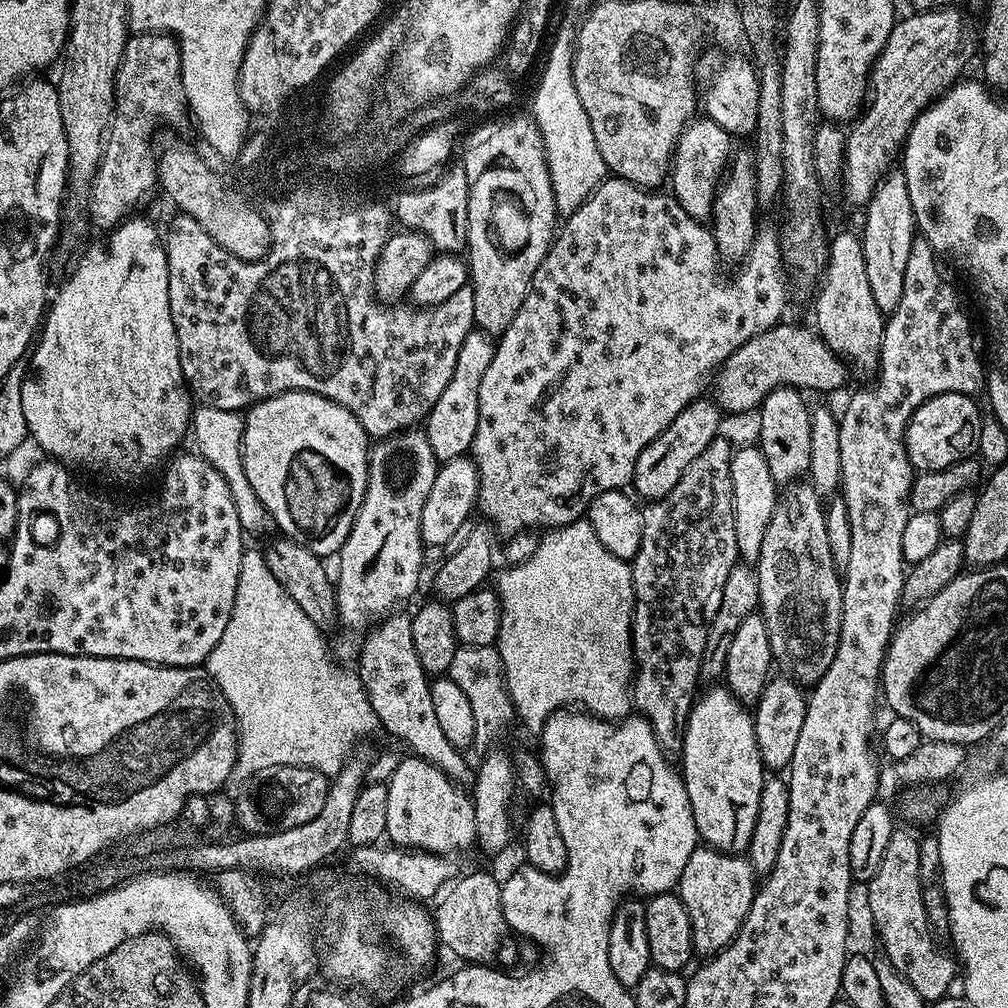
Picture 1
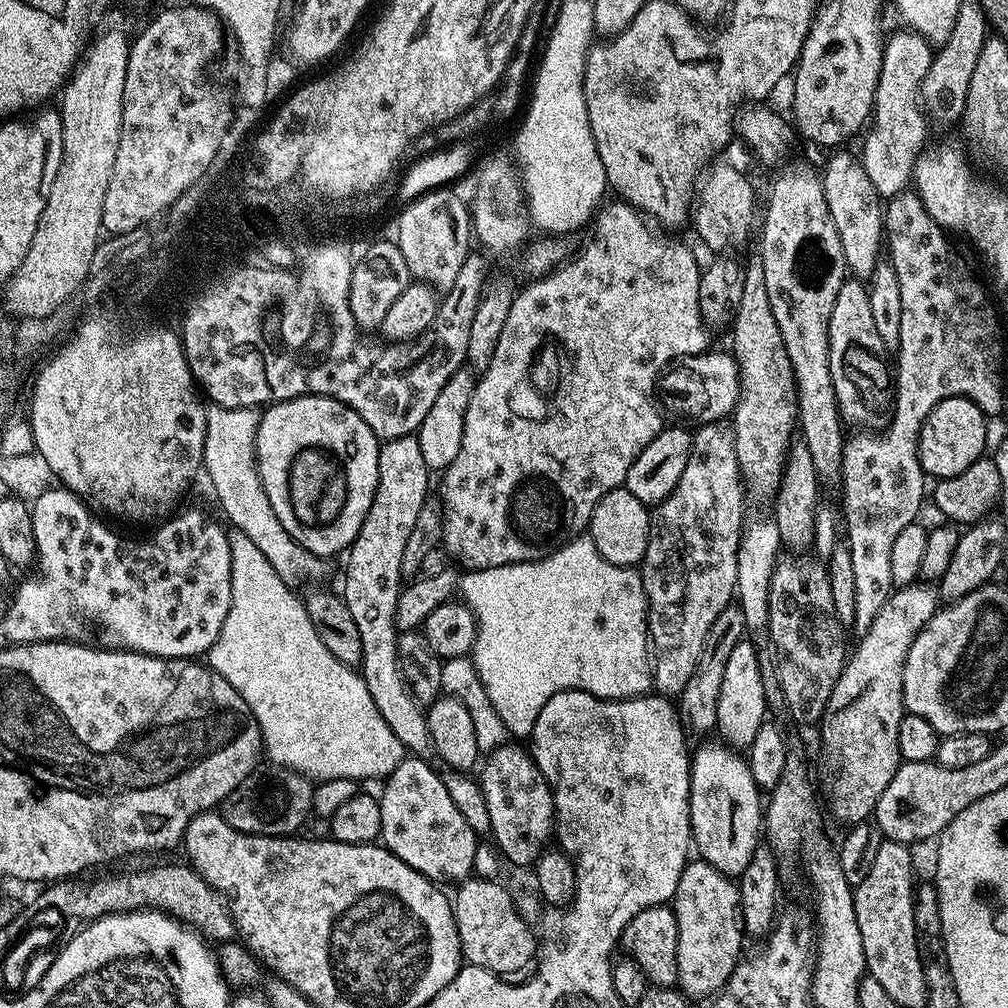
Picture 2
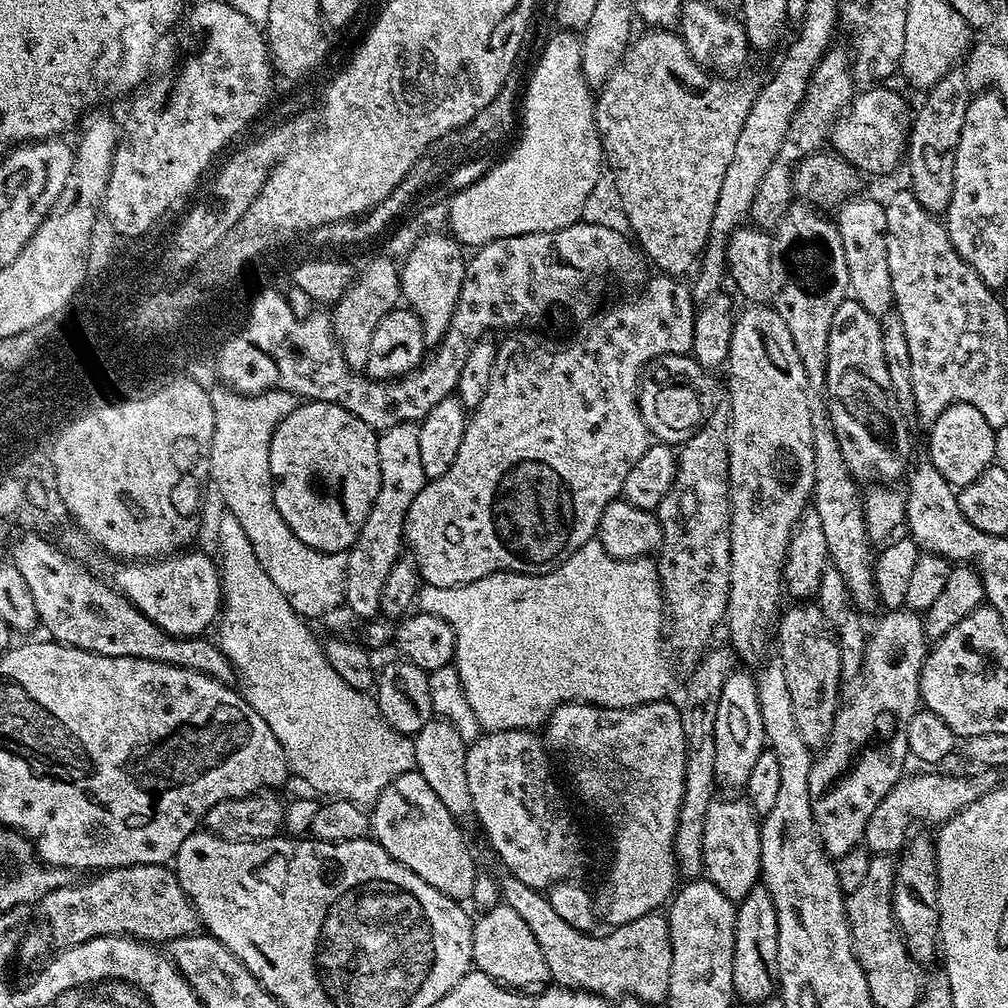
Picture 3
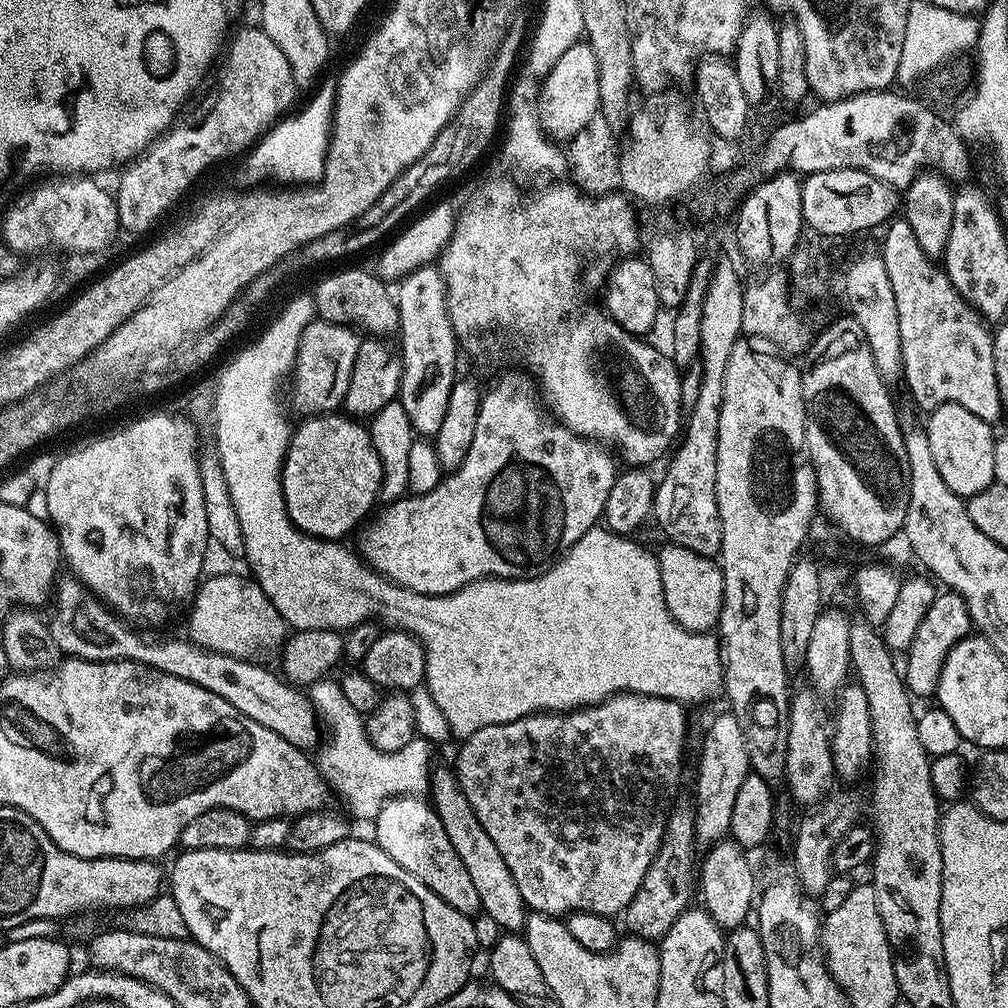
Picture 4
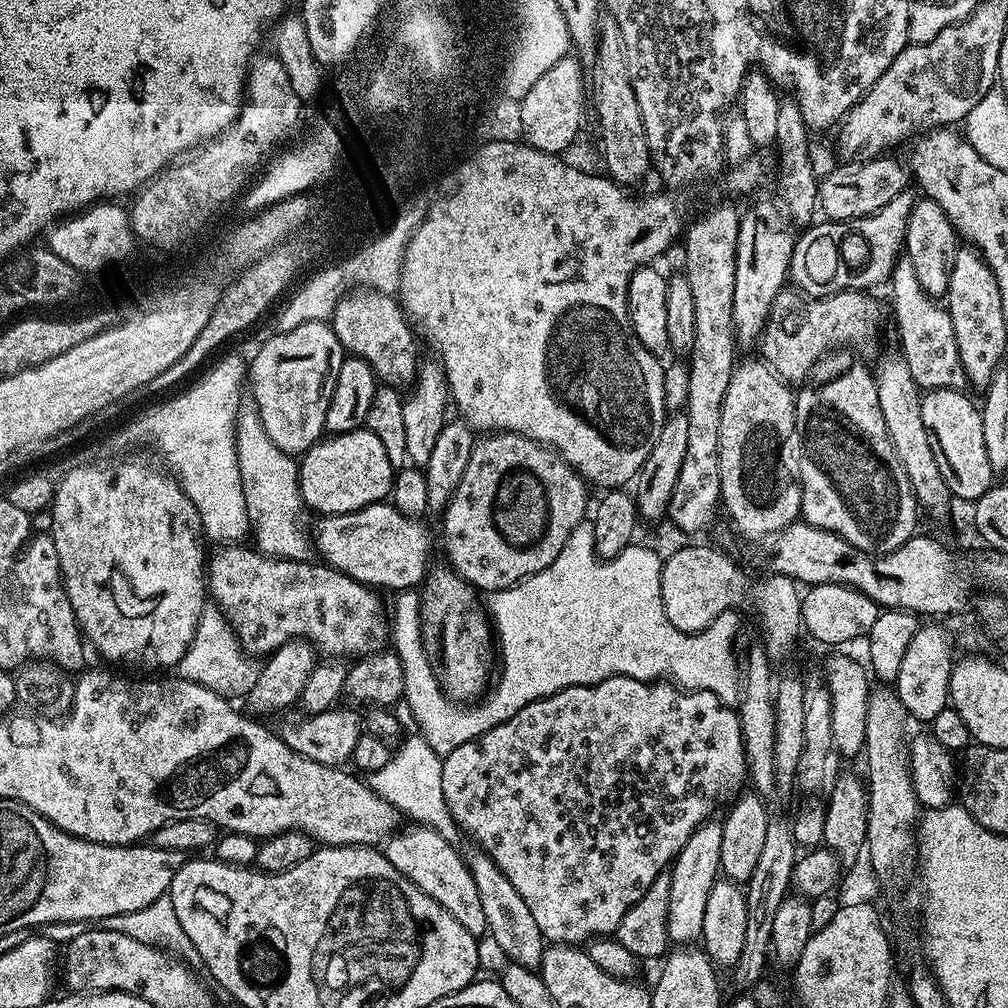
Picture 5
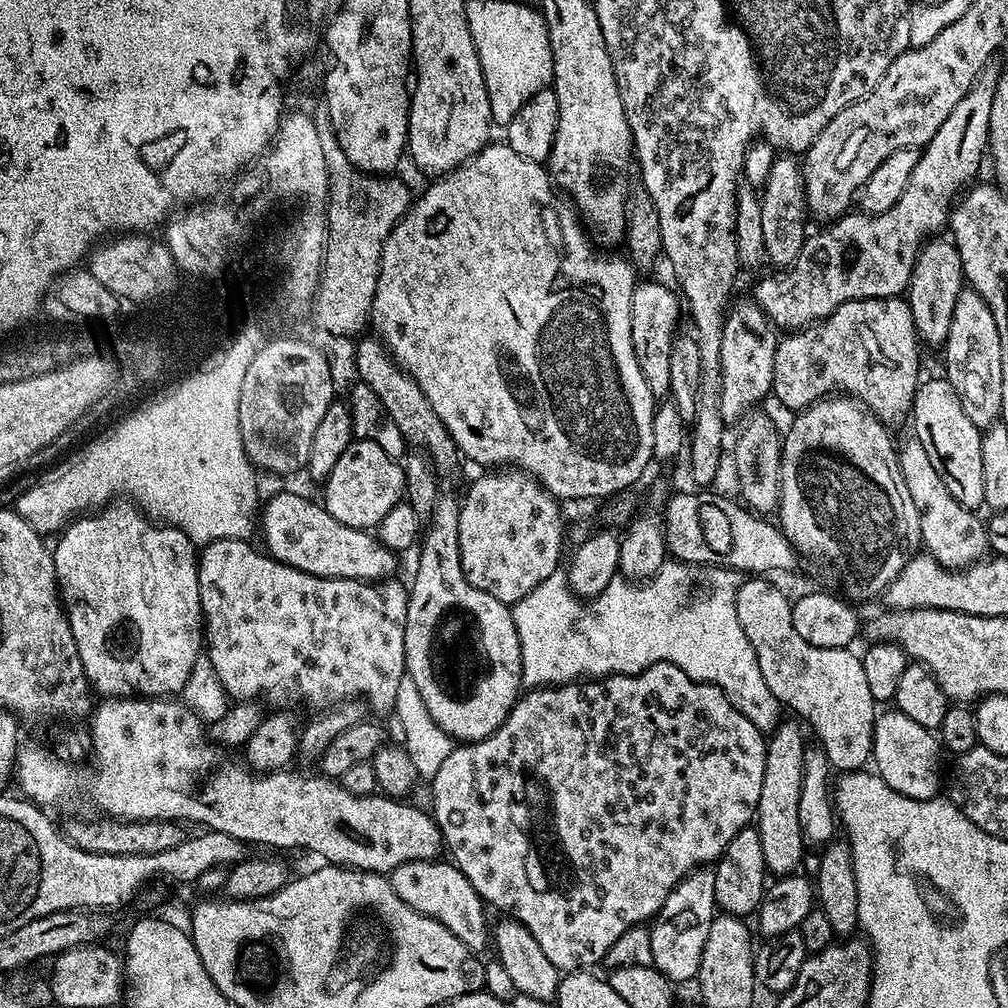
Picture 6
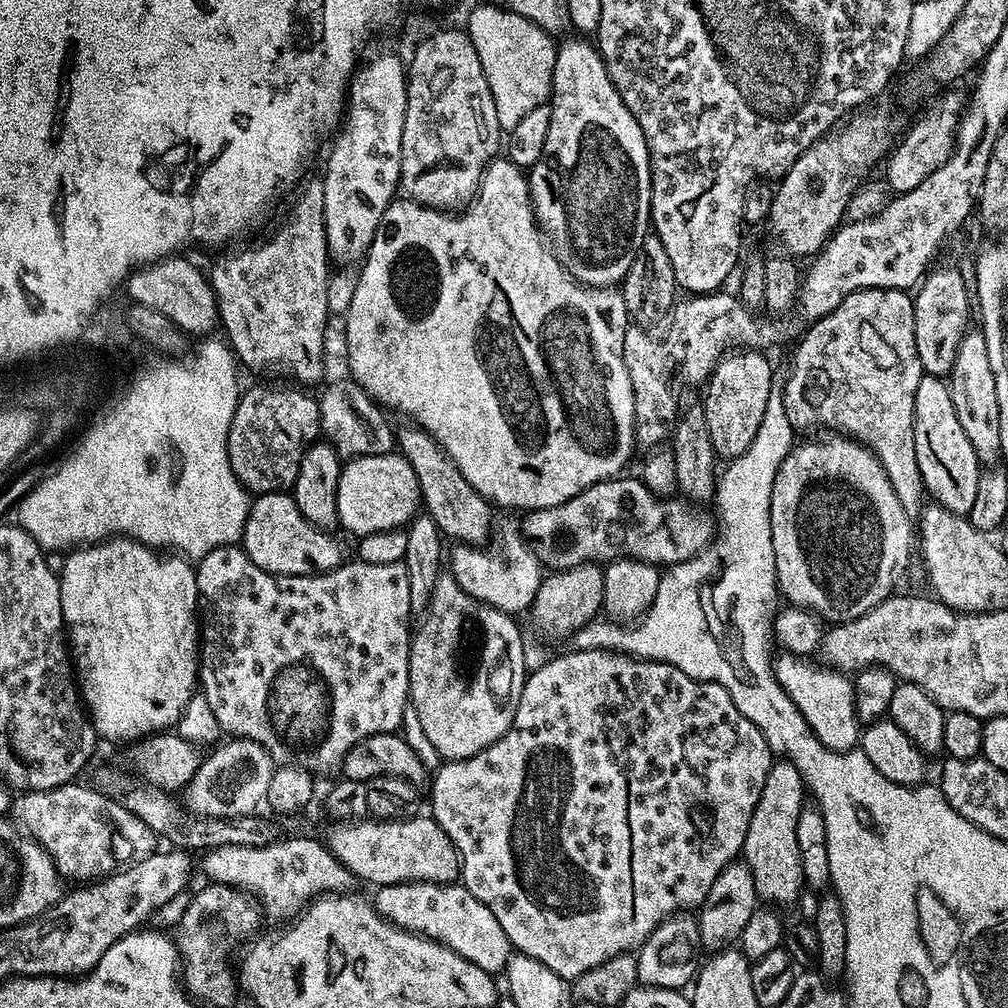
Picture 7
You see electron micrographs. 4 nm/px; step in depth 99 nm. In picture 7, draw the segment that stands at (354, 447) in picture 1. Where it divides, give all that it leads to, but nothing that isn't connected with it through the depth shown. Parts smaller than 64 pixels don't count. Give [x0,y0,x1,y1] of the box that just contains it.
[338,454,422,538]

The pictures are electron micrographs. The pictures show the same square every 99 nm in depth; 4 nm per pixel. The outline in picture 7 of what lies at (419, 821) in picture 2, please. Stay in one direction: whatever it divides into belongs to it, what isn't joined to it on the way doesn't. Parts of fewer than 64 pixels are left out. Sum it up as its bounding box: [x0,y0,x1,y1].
[375,883,514,974]

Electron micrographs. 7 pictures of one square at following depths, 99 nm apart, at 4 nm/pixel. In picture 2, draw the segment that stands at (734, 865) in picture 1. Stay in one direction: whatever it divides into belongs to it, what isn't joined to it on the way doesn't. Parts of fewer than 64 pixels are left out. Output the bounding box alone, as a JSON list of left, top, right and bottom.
[670,859,746,1001]

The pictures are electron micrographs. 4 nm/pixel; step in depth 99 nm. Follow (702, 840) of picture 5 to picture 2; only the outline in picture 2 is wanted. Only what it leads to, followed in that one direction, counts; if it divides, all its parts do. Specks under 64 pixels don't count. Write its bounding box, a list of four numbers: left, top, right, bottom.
[717,640,768,750]

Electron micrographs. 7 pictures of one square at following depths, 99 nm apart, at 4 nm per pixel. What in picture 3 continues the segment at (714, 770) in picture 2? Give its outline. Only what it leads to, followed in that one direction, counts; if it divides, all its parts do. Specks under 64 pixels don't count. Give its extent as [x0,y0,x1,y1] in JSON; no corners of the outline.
[702,799,761,902]

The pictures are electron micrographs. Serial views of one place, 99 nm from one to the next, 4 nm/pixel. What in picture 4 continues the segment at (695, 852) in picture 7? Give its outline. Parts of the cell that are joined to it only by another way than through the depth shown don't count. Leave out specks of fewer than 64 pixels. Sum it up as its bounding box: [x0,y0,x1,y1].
[454,692,688,918]

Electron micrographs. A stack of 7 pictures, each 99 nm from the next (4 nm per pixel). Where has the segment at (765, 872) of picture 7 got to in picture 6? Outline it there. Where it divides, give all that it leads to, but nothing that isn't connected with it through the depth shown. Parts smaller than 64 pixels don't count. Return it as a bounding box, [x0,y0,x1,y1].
[754,719,806,878]

